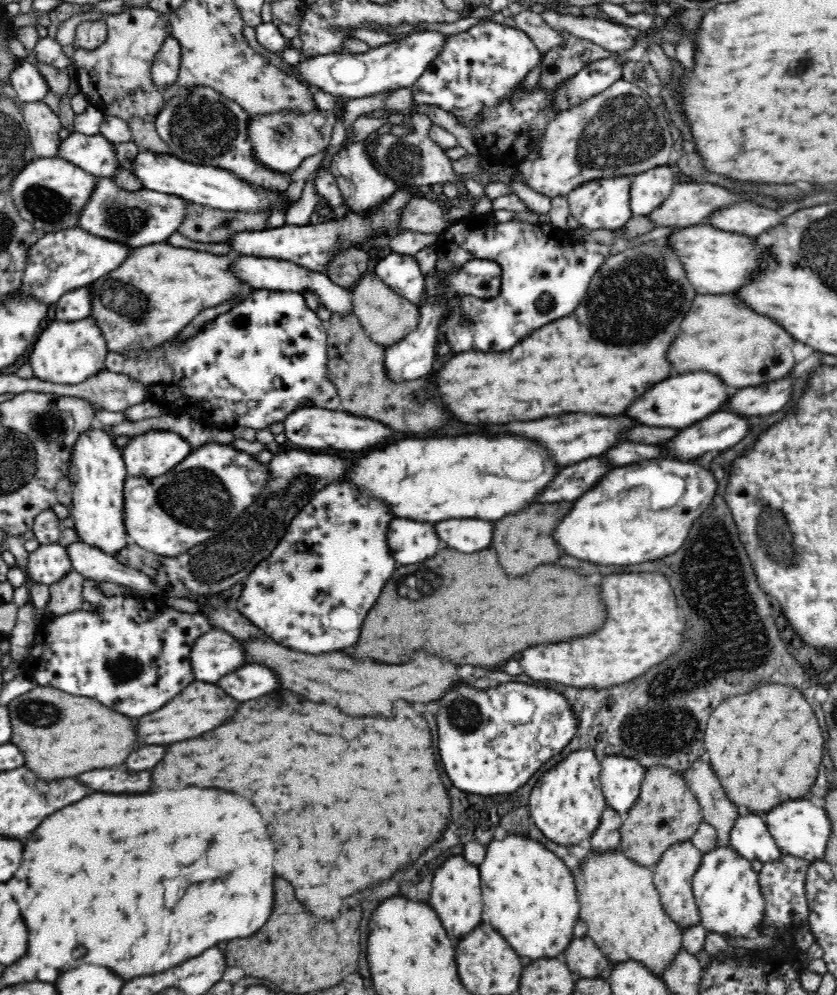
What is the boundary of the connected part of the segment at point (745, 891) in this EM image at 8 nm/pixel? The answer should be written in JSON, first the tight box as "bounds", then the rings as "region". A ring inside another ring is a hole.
{"bounds":[693,846,766,940],"region":[[[716,846],[704,854],[693,876],[693,895],[699,924],[707,933],[720,934],[724,938],[748,940],[760,935],[766,901],[759,880],[760,877],[752,868],[751,861],[742,858],[731,846]]]}

